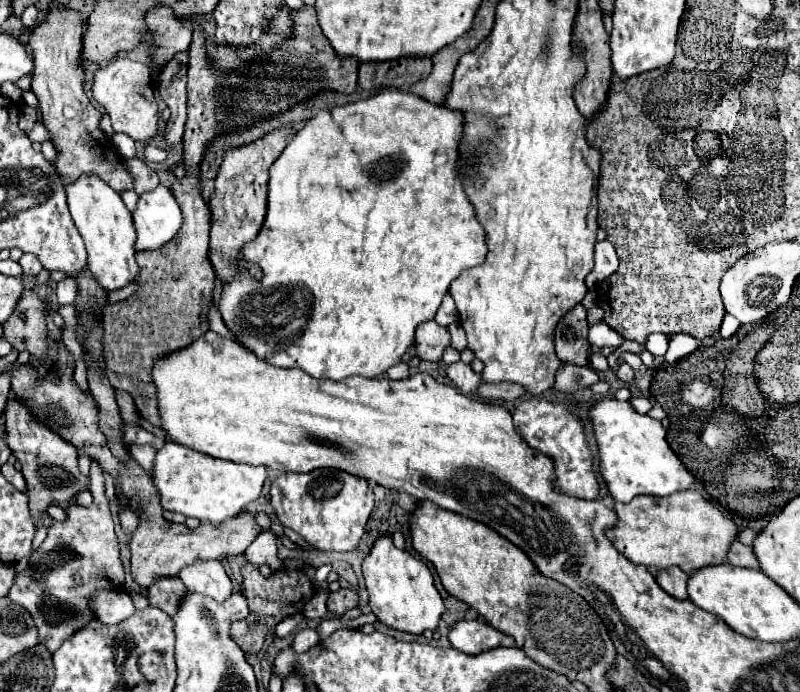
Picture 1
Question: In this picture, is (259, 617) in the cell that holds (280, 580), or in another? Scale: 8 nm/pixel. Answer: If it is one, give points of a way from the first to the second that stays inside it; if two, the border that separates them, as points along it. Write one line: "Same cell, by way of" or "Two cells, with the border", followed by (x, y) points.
Same cell, by way of (279, 603)

